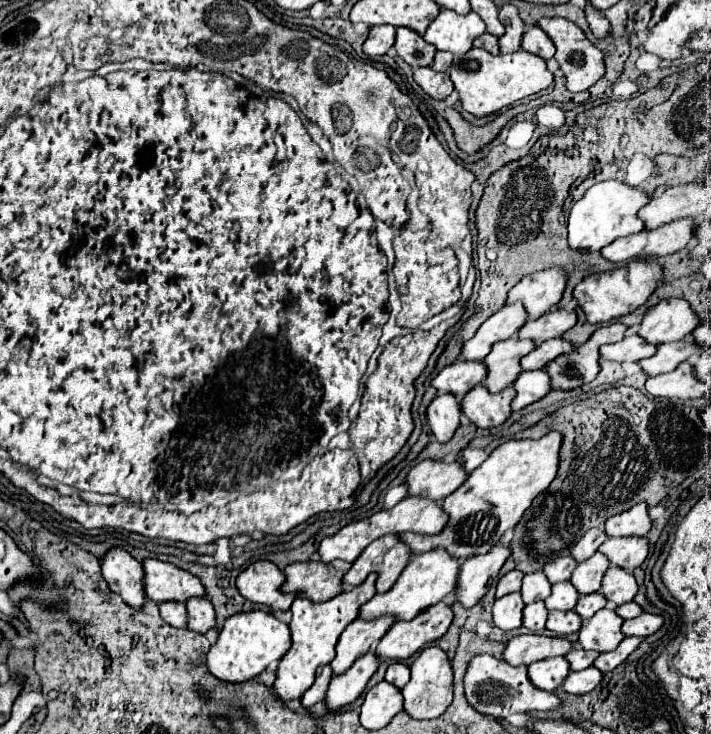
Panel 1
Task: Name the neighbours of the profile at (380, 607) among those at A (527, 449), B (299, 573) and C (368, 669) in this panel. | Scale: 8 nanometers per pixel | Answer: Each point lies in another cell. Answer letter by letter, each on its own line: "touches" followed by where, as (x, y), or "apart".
A: touches (443, 548)
B: apart
C: apart

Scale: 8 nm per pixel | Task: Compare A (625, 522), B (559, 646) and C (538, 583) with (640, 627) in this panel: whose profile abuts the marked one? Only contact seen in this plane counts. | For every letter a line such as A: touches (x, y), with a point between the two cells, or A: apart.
A: apart
B: apart
C: apart

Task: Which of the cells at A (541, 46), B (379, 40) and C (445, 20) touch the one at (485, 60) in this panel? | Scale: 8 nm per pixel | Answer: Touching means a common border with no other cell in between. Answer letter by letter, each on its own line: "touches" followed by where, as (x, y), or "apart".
A: touches (533, 54)
B: apart
C: touches (463, 54)

